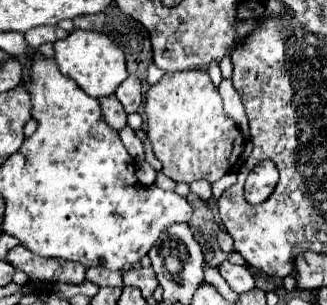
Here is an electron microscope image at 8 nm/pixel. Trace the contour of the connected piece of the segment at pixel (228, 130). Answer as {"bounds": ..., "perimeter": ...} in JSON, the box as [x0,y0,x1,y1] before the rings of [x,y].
{"bounds":[146,71,244,183],"perimeter":[[[206,71],[164,73],[164,77],[146,91],[146,117],[146,133],[152,143],[152,151],[162,163],[164,175],[174,179],[176,183],[192,183],[198,179],[214,183],[238,163],[244,151],[244,137],[236,123],[224,115],[222,97],[212,85]]]}

